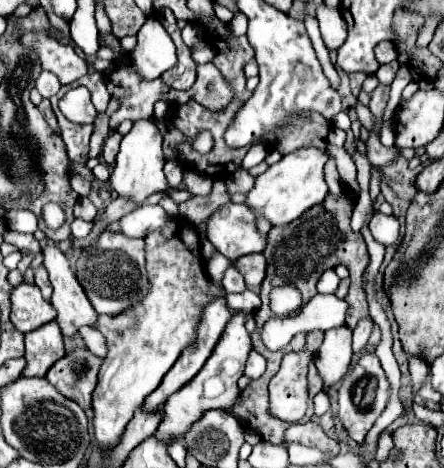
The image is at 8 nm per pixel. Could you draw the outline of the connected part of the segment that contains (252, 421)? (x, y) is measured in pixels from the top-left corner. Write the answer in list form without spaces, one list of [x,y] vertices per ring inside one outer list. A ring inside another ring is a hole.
[[[252,333],[252,343],[254,343],[254,349],[266,357],[266,361],[268,361],[268,369],[266,369],[266,373],[264,373],[260,379],[248,383],[248,387],[246,387],[246,389],[242,391],[242,395],[240,395],[242,401],[240,401],[232,411],[236,413],[236,417],[242,421],[242,425],[244,425],[246,429],[256,431],[264,441],[270,441],[270,443],[282,443],[282,441],[284,441],[284,433],[286,433],[286,429],[290,427],[290,423],[286,423],[286,421],[275,418],[270,414],[268,385],[270,379],[278,373],[280,363],[282,363],[282,357],[284,357],[286,353],[290,353],[290,351],[302,351],[302,349],[304,349],[304,341],[290,341],[288,347],[284,347],[284,349],[280,349],[280,351],[268,351],[268,349],[264,347],[264,343],[262,343],[260,339],[256,339],[256,333]]]

